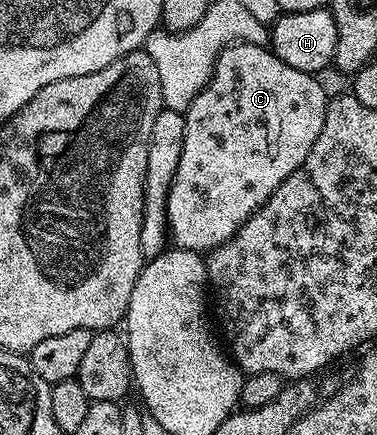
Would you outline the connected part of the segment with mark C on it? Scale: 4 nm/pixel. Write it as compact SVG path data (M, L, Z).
M237 43L221 51L211 79L206 83L206 87L202 87L202 91L196 96L194 103L190 103L190 107L183 112L186 123L186 140L182 143L182 159L178 159L178 171L174 175L174 183L170 187L168 196L168 232L171 244L175 248L189 249L204 255L217 249L220 245L224 245L240 230L240 226L246 223L246 219L250 219L252 213L256 213L264 206L266 199L270 199L274 190L291 173L298 171L298 167L302 167L306 155L310 155L310 147L314 147L314 139L318 139L318 135L322 131L326 107L330 100L329 94L324 94L323 87L316 81L319 80L313 74L303 73L282 63L282 59L278 59L278 55L274 55L271 48L262 45Z

